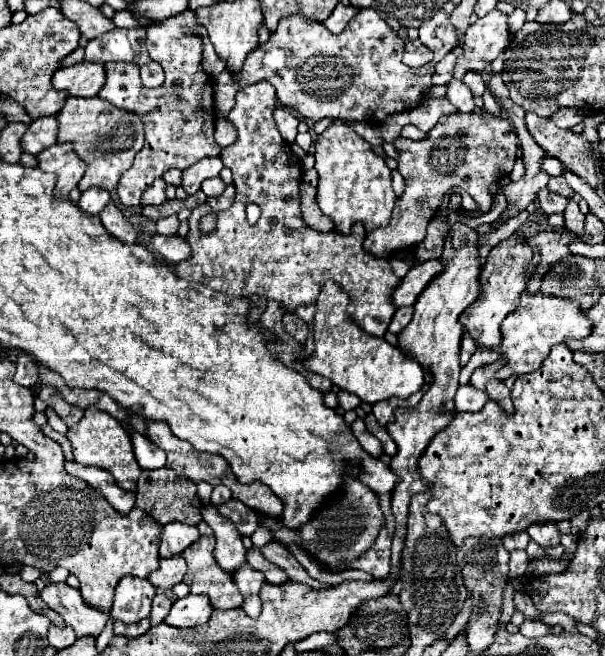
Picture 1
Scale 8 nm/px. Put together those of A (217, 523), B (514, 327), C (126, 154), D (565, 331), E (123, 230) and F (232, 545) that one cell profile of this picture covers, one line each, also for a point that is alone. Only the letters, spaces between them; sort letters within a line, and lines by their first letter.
A F
B D
C
E

